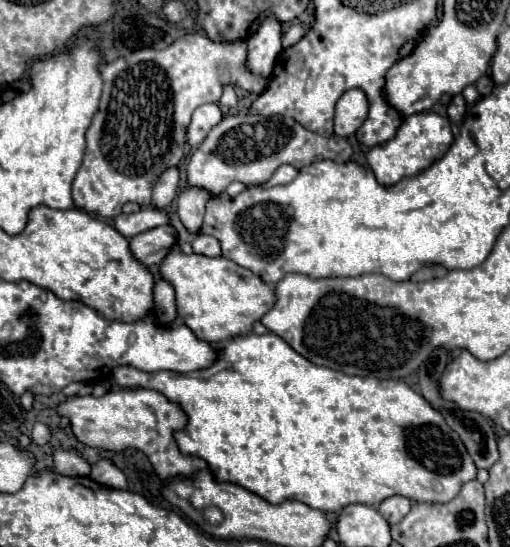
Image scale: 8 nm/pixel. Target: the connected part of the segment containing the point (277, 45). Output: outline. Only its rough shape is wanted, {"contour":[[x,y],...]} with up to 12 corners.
{"contour":[[266,19],[248,39],[246,67],[268,77],[282,51],[282,25]]}

